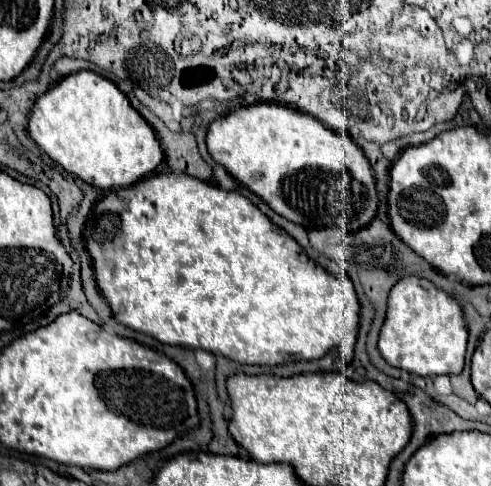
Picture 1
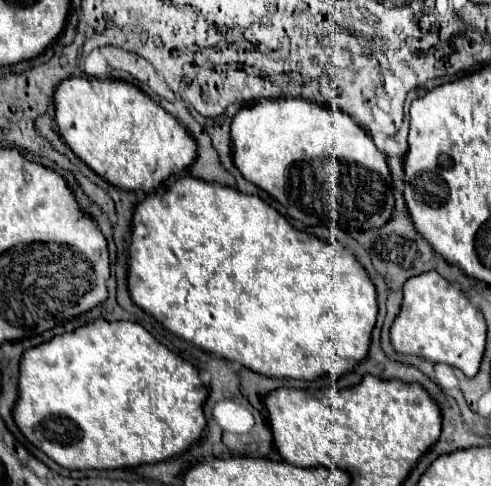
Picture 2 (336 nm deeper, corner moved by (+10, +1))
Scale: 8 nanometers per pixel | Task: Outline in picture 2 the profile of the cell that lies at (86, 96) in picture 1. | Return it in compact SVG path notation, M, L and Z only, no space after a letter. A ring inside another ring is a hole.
M73 76L55 90L57 128L71 150L101 178L123 190L157 192L171 176L193 164L197 146L187 128L137 86L95 76Z

